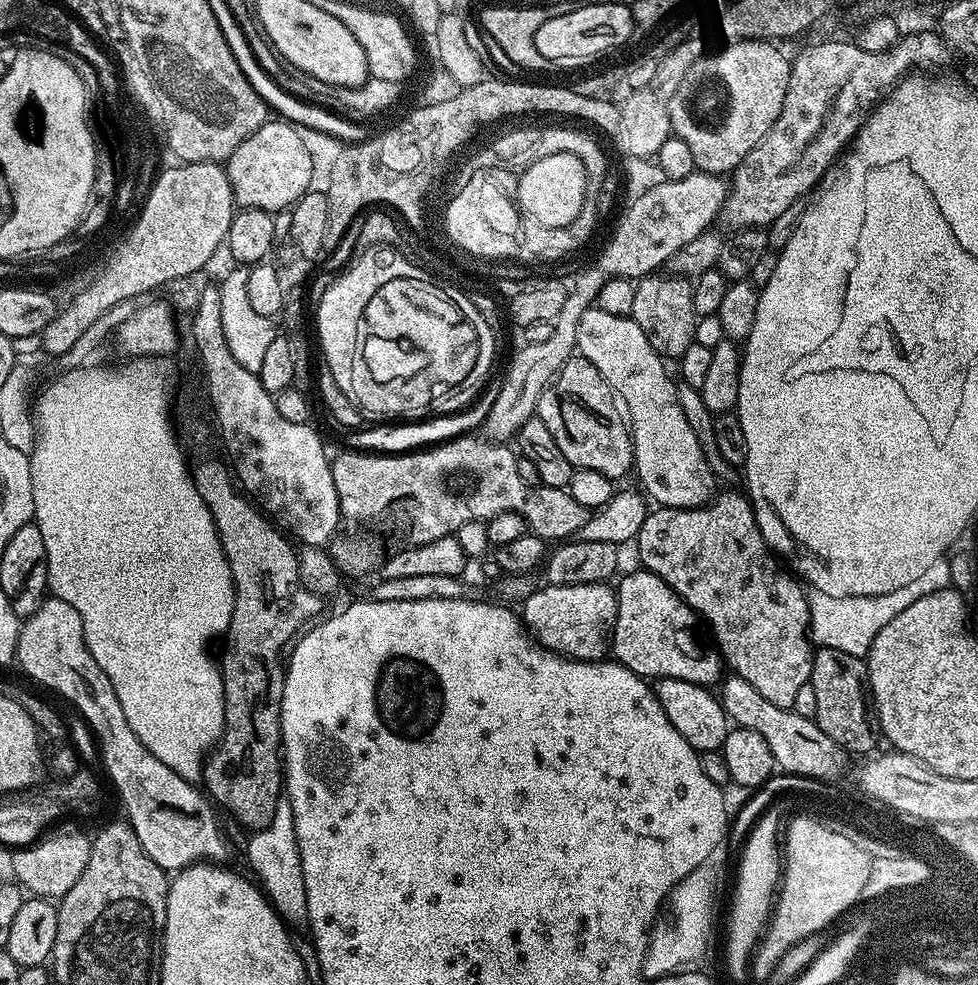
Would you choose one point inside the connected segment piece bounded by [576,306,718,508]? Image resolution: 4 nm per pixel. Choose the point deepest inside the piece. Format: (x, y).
(667, 455)

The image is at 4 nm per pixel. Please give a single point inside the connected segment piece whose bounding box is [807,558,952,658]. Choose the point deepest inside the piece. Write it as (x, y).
(850, 624)

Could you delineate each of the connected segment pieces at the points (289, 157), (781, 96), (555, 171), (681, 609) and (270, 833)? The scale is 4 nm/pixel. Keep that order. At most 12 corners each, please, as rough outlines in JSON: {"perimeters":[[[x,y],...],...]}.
{"perimeters":[[[269,119],[226,161],[233,201],[291,209],[311,186],[294,126]],[[775,43],[700,57],[670,110],[701,172],[731,174],[782,114]],[[572,153],[519,173],[516,202],[533,225],[566,227],[586,198]],[[658,574],[621,575],[610,652],[645,678],[715,685],[722,657]],[[287,802],[248,840],[248,864],[285,925],[308,919]]]}

